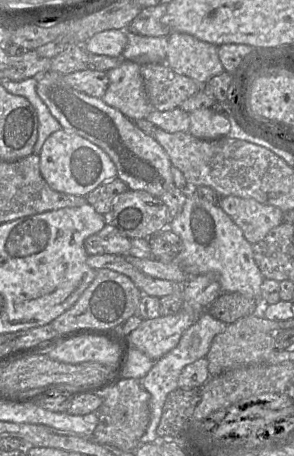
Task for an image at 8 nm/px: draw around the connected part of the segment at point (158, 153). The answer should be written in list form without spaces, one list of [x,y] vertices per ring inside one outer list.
[[[49,70],[41,75],[34,76],[37,80],[37,94],[50,110],[51,114],[61,124],[62,129],[69,133],[77,134],[100,147],[111,158],[117,169],[117,177],[131,190],[142,190],[160,198],[169,188],[174,187],[174,179],[171,172],[172,163],[157,140],[143,132],[134,121],[127,118],[118,109],[106,104],[102,98],[89,96],[71,88],[65,81],[64,75]]]

